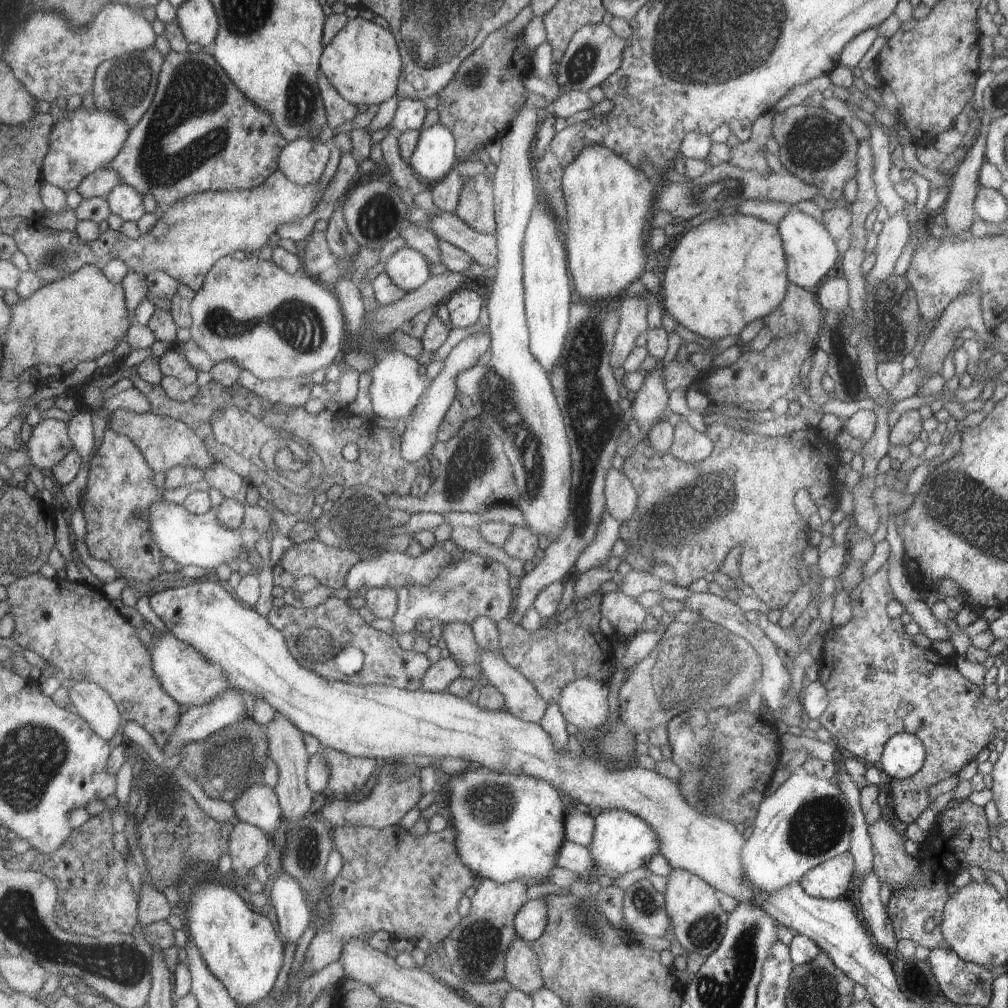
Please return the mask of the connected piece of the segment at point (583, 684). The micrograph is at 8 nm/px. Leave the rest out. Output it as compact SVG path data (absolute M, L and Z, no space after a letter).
M593 678L572 680L563 688L558 705L566 722L597 733L608 720L608 686Z

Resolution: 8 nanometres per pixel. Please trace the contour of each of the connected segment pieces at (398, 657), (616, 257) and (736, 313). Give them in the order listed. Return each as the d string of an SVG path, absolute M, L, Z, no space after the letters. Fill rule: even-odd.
M331 596L314 608L297 609L287 604L282 608L272 607L268 620L287 637L287 647L291 649L295 659L310 672L320 672L320 676L329 681L342 681L352 685L388 685L416 691L422 688L424 675L432 668L432 664L436 664L436 660L429 660L427 655L416 654L404 648L404 644L400 644L395 635L391 636L380 628L372 627L364 619L364 612L348 604L348 599ZM348 642L352 642L352 646L358 646L366 656L366 664L362 666L362 670L352 676L340 674L334 664L336 654Z
M588 146L564 168L563 191L567 204L564 244L572 280L583 300L606 302L642 276L646 266L644 232L654 206L654 186L624 156L606 146Z
M734 213L717 215L677 240L667 269L663 270L661 300L664 309L682 326L706 340L739 335L753 320L760 320L776 310L786 298L786 261L779 227L759 217Z

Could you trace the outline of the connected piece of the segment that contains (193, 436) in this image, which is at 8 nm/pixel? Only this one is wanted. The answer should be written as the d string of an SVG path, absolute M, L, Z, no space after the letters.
M127 407L110 413L107 428L131 437L141 452L144 453L147 463L156 472L166 472L178 465L205 469L215 462L212 453L207 448L207 440L184 421L175 418L160 416L152 412L136 414Z

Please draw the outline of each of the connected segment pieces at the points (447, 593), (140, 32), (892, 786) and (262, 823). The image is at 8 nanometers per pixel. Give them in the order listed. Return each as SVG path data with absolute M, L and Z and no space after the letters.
M467 552L460 554L454 564L444 566L434 582L428 586L402 586L398 588L398 610L391 618L392 626L396 634L402 632L413 632L416 623L423 619L433 620L434 622L452 624L468 624L480 616L500 622L500 620L511 619L514 616L512 609L512 589L509 586L510 571L507 565L500 564L492 558L483 557L479 554Z
M108 4L108 8L104 8L92 24L88 24L88 28L70 26L56 32L58 18L62 16L56 12L34 12L28 20L24 20L20 32L12 36L12 44L8 44L5 61L35 101L55 103L56 98L68 99L72 94L83 97L92 92L96 68L100 63L120 55L142 52L152 48L156 42L152 24L132 12L129 6Z
M884 563L872 576L863 579L850 592L852 618L848 624L837 627L825 627L822 632L822 652L824 658L819 664L819 680L827 690L829 703L822 713L821 726L830 732L834 745L840 752L848 750L856 758L865 761L868 766L877 765L882 758L883 748L888 739L896 733L908 733L924 740L928 744L928 764L923 764L914 776L903 781L892 779L886 786L892 796L893 810L901 822L911 824L930 804L928 788L950 776L957 776L990 742L1004 724L1004 703L1000 699L990 700L980 692L978 685L966 679L953 663L950 656L936 654L932 650L921 648L912 641L913 636L906 633L902 620L888 616L888 602L892 596L890 582L890 564Z
M254 782L232 802L236 820L252 824L265 833L274 833L282 825L279 797L269 785Z

